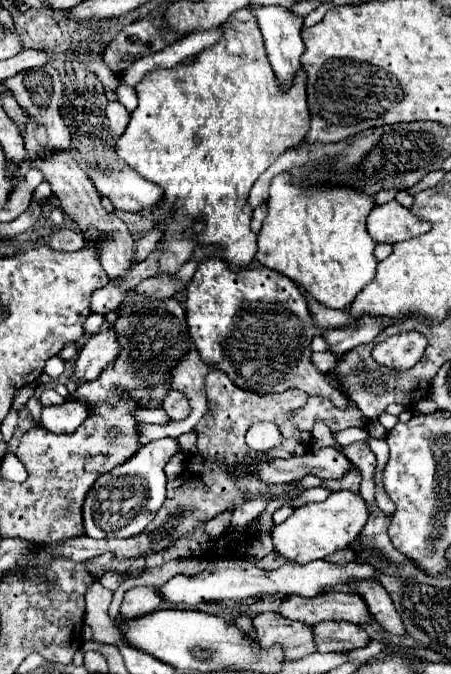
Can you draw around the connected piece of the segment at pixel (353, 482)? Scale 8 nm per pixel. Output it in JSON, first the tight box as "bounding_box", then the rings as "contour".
{"bounding_box":[322,468,360,494],"contour":[[[352,468],[344,478],[338,478],[338,480],[322,480],[322,486],[328,488],[330,492],[350,490],[350,492],[358,494],[360,492],[360,472],[358,472],[358,468]]]}

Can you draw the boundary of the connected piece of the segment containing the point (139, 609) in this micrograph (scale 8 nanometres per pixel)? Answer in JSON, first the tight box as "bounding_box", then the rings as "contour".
{"bounding_box":[120,586,160,622],"contour":[[[136,586],[130,588],[124,594],[122,606],[120,606],[120,622],[128,622],[140,616],[146,616],[148,612],[154,612],[160,606],[160,596],[156,596],[156,588],[146,588],[146,586]]]}

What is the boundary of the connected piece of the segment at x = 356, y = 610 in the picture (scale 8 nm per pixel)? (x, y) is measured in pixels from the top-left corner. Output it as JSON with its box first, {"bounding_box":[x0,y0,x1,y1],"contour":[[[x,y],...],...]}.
{"bounding_box":[280,592,374,626],"contour":[[[324,592],[314,598],[290,596],[280,606],[280,614],[304,622],[308,626],[324,620],[346,620],[352,624],[370,624],[374,622],[372,612],[368,610],[366,600],[360,594],[344,592]]]}

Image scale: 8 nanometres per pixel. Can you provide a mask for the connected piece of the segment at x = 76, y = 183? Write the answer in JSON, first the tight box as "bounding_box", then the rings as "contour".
{"bounding_box":[32,150,136,280],"contour":[[[68,150],[62,152],[52,152],[44,158],[38,158],[32,162],[34,168],[38,168],[44,174],[44,180],[50,182],[52,192],[60,198],[62,210],[78,222],[80,230],[86,234],[86,240],[104,240],[104,244],[100,246],[100,262],[108,274],[110,280],[118,280],[122,274],[126,274],[134,264],[136,264],[136,254],[134,254],[134,238],[128,232],[126,224],[120,218],[114,218],[112,214],[108,214],[102,204],[100,204],[100,196],[94,188],[94,184],[90,182],[90,178],[86,176],[86,172],[74,162],[74,158],[70,156]]]}

